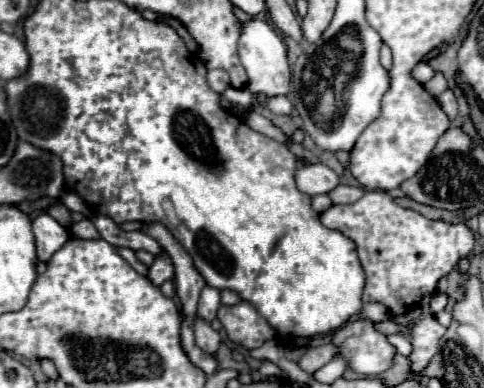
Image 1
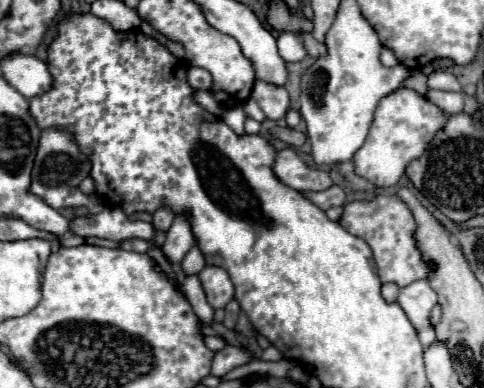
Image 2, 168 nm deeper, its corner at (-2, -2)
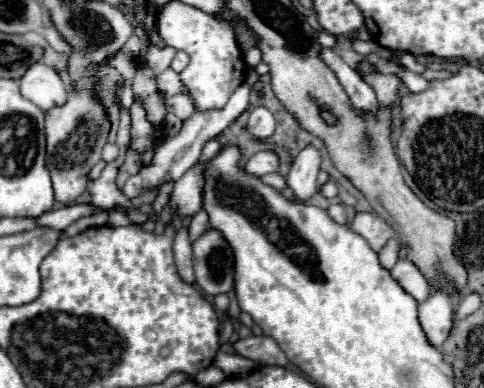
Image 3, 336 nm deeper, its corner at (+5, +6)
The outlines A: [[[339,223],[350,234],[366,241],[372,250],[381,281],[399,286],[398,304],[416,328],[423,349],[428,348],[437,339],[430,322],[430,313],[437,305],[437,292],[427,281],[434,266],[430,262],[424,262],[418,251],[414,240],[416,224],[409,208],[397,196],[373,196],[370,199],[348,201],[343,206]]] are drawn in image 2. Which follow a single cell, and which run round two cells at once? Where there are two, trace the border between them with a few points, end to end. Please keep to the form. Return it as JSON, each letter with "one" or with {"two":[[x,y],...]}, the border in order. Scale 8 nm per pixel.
{"A":{"two":[[426,279],[415,279],[399,287]]}}

